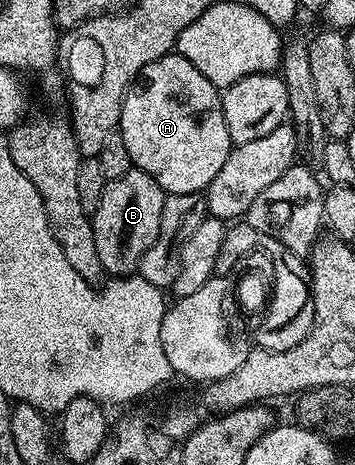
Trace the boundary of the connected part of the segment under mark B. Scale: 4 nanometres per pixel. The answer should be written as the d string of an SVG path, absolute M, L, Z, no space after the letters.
M136 168L123 176L106 181L105 191L99 200L99 208L92 211L91 221L95 232L95 248L99 251L101 269L109 276L129 276L140 267L143 256L159 236L159 222L163 220L163 204L166 193L147 172Z

